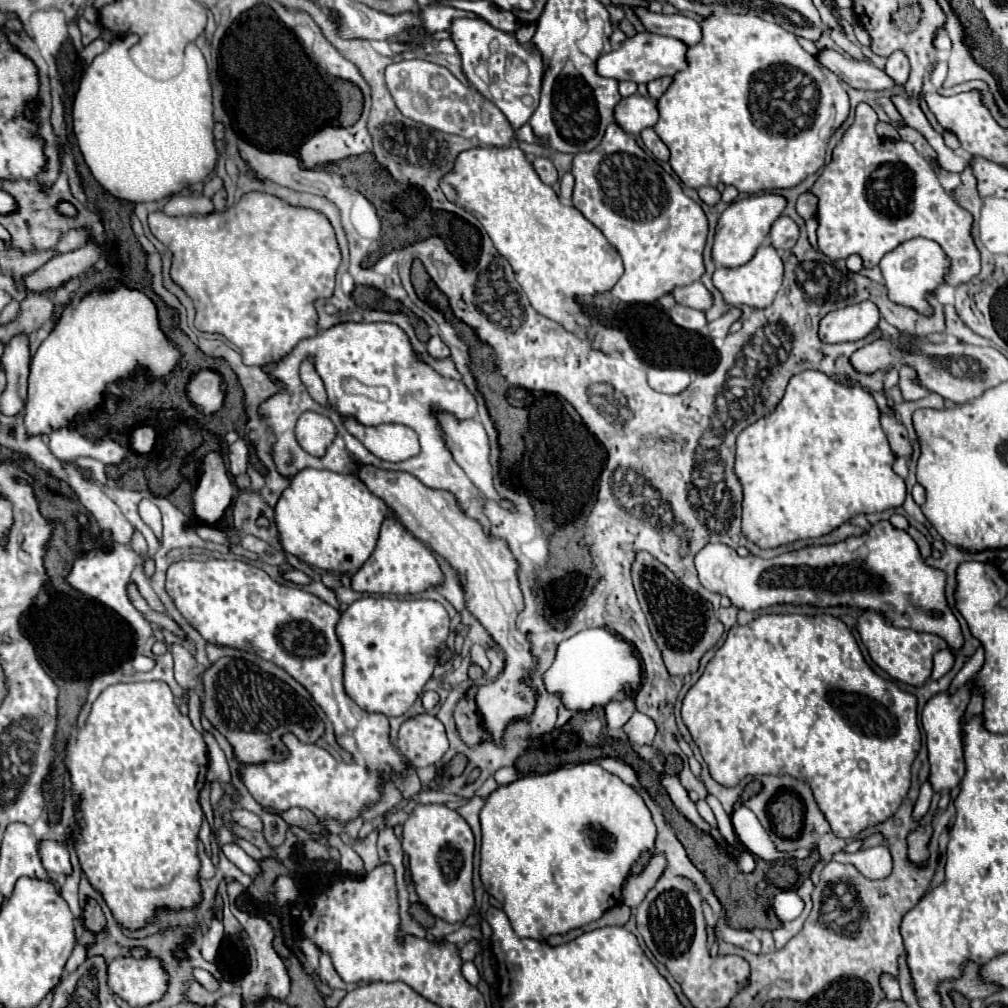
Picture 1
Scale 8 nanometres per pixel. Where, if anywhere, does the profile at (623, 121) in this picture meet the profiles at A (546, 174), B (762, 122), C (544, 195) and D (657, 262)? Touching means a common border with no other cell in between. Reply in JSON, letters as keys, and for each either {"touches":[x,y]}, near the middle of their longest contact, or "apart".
{"A":"apart","B":{"touches":[657,113]},"C":"apart","D":{"touches":[623,130]}}

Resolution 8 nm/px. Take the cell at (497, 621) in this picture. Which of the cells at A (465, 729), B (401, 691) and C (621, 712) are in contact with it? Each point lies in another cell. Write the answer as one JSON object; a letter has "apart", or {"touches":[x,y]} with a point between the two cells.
{"A":{"touches":[481,714]},"B":"apart","C":"apart"}

